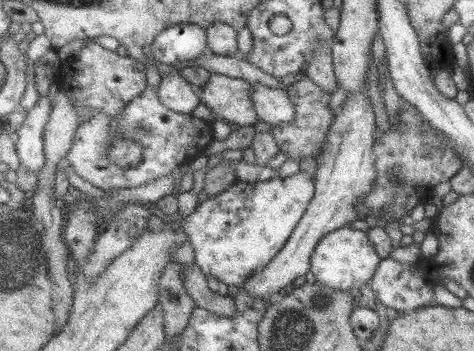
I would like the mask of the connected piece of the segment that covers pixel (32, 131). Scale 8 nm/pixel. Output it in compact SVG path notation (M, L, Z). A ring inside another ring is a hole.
M44 96L36 107L29 110L25 123L19 129L16 139L22 163L37 176L48 163L46 149L46 124L52 118L54 101Z

